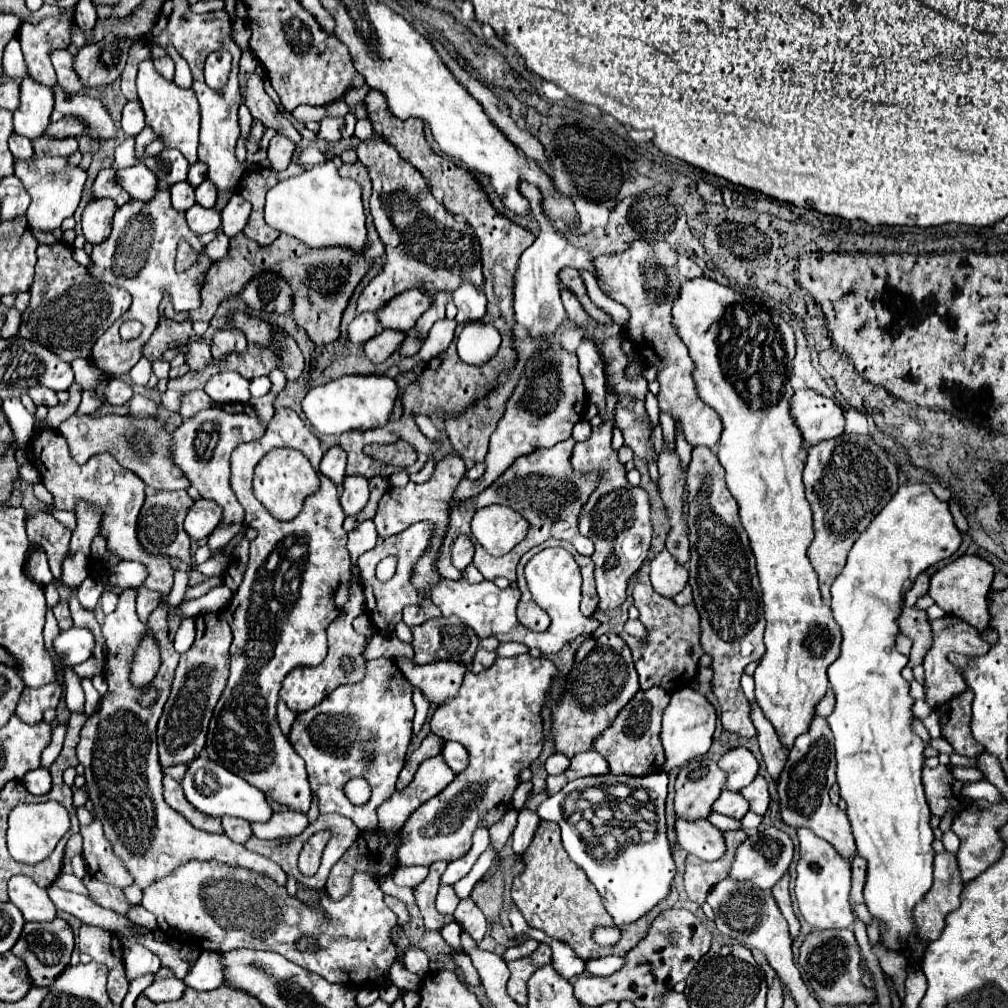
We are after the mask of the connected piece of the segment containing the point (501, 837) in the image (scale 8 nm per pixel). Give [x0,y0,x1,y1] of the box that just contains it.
[489,811,517,853]

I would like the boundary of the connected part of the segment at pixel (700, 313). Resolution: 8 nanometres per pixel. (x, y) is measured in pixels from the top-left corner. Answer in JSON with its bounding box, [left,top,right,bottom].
[673,277,841,749]

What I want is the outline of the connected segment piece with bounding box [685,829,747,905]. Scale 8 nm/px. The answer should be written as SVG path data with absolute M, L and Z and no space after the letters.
M743 829L727 831L725 839L727 839L727 853L717 861L709 863L709 861L703 861L695 855L687 857L685 891L687 891L689 899L695 901L697 905L703 905L711 887L729 875L731 859L735 859L735 851L737 851L739 843L743 843L747 839L747 833Z

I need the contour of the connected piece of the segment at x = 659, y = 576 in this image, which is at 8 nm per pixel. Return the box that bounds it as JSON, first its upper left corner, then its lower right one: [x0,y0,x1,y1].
[651,549,689,597]

